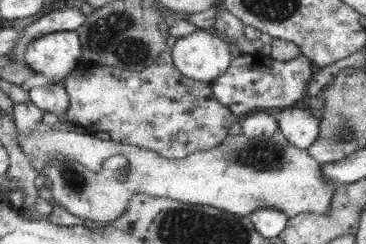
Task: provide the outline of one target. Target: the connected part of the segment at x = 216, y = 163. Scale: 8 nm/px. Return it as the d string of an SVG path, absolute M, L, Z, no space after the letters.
M45 126L28 135L17 131L18 145L30 160L38 152L45 154L45 160L62 154L93 172L120 178L125 187L136 194L213 206L239 216L250 216L259 208L281 210L288 219L305 212L327 216L337 188L322 175L322 163L307 149L297 148L279 130L259 140L243 133L228 135L220 146L199 150L183 159L163 157L149 149L103 140L84 132Z

